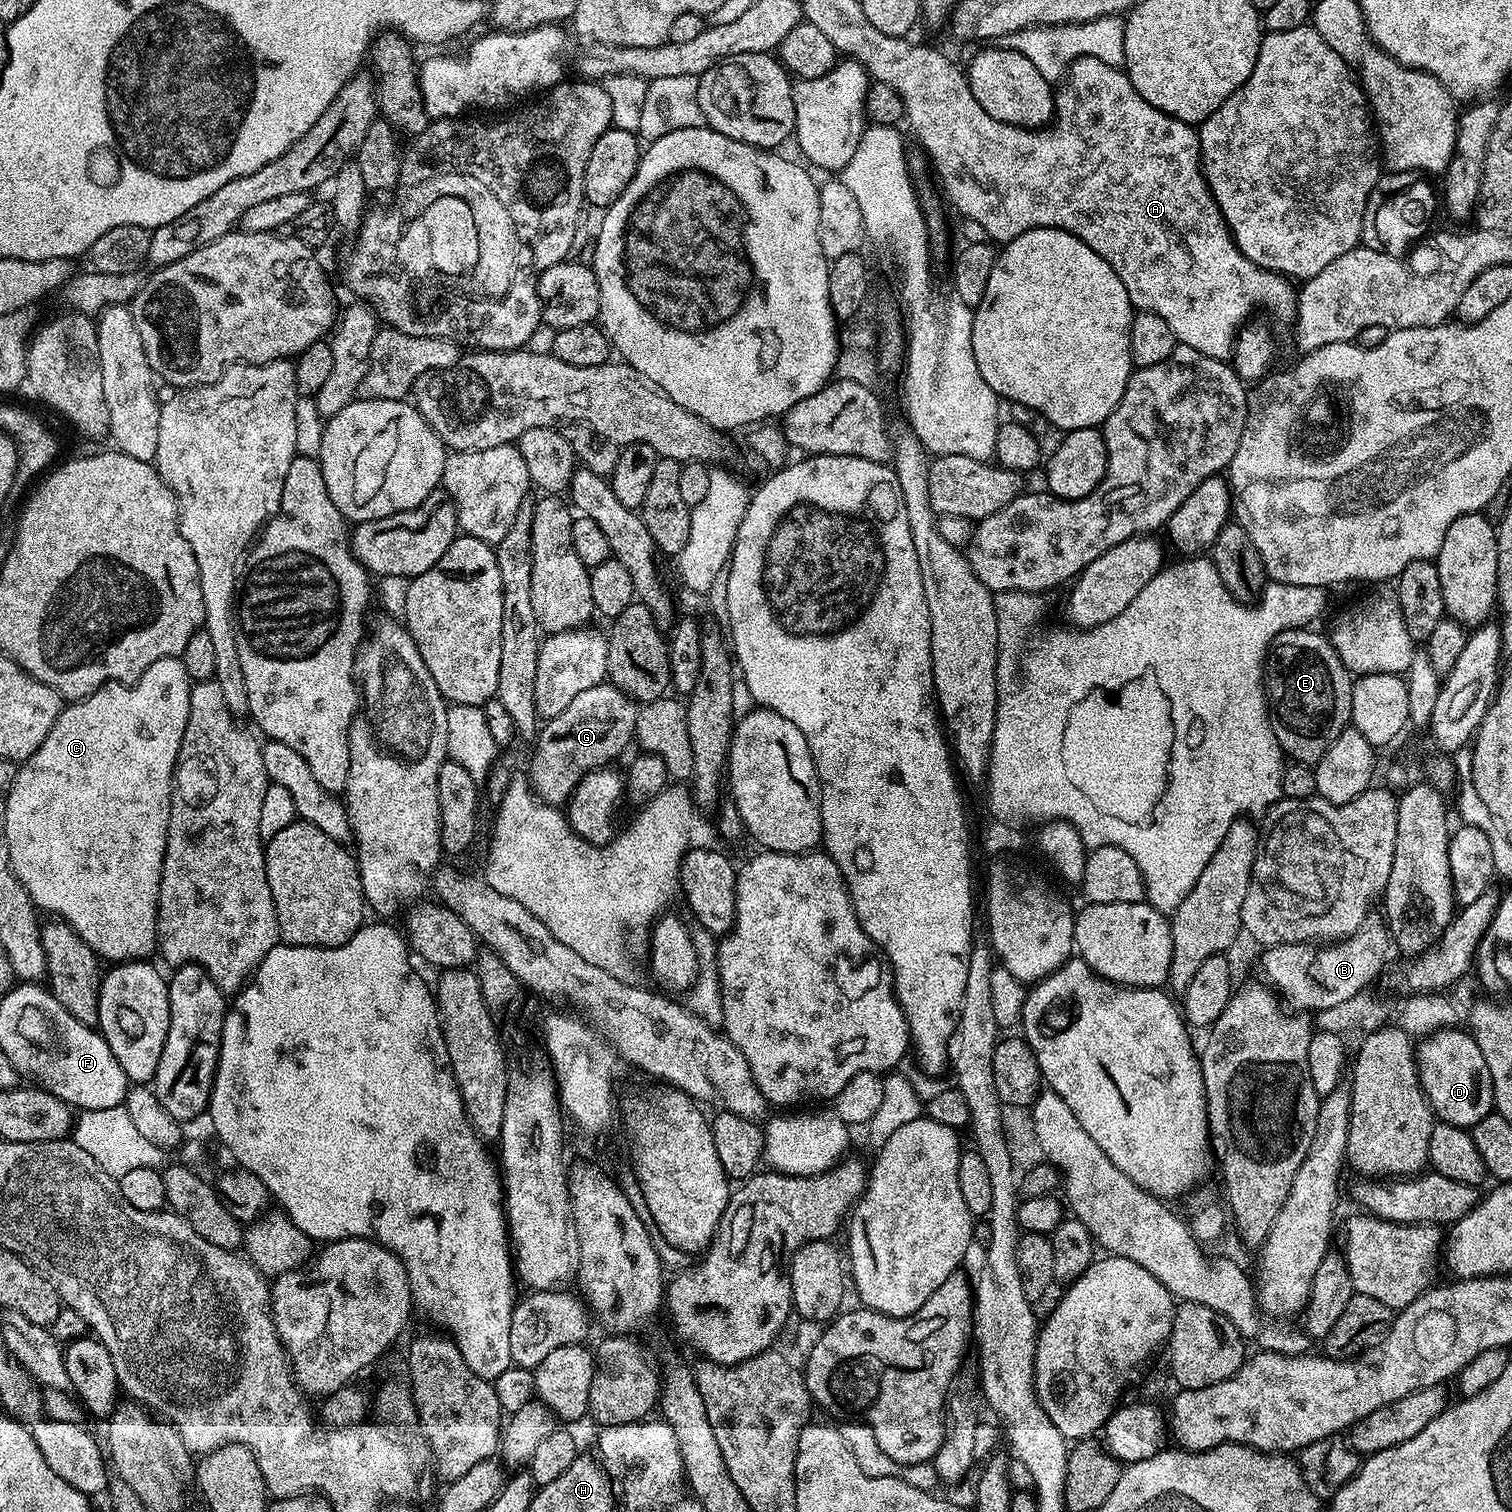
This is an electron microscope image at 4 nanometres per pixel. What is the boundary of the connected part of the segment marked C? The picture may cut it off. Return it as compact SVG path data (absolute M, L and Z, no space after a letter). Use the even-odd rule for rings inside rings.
M167 656L158 662L154 662L146 670L146 674L142 674L142 678L137 680L135 684L118 684L109 682L102 685L94 694L90 694L85 700L78 700L69 703L67 706L61 707L58 718L54 722L54 726L50 726L50 734L46 734L46 742L42 742L42 746L38 746L38 750L34 750L34 754L30 754L30 758L23 761L17 770L17 777L14 778L14 784L6 793L6 799L3 801L6 806L6 842L10 846L10 862L16 877L22 882L22 886L26 886L26 890L30 894L33 904L41 913L52 912L53 917L66 921L71 928L78 934L78 938L82 938L82 942L86 942L86 946L93 948L104 962L123 962L125 960L143 960L151 957L157 951L156 943L156 907L158 906L158 898L160 897L160 883L162 882L162 866L164 865L164 855L166 854L166 838L168 837L168 827L170 826L170 806L172 805L172 775L176 769L176 759L178 758L178 750L182 746L182 734L186 734L186 722L190 714L190 681L186 674L186 666L183 659Z

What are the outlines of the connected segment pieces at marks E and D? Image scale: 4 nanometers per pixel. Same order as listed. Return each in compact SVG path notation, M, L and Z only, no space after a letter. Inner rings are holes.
M1311 627L1291 629L1273 638L1264 662L1264 691L1268 701L1268 717L1285 757L1314 766L1322 758L1322 754L1330 750L1338 734L1349 727L1352 719L1354 676L1348 671L1342 658L1338 658L1331 639L1325 633L1323 636L1320 632L1312 631Z
M1456 1026L1448 1027L1423 1037L1415 1045L1416 1069L1420 1071L1420 1086L1433 1113L1445 1124L1471 1129L1482 1118L1493 1115L1494 1090L1478 1042L1471 1031L1459 1030Z

